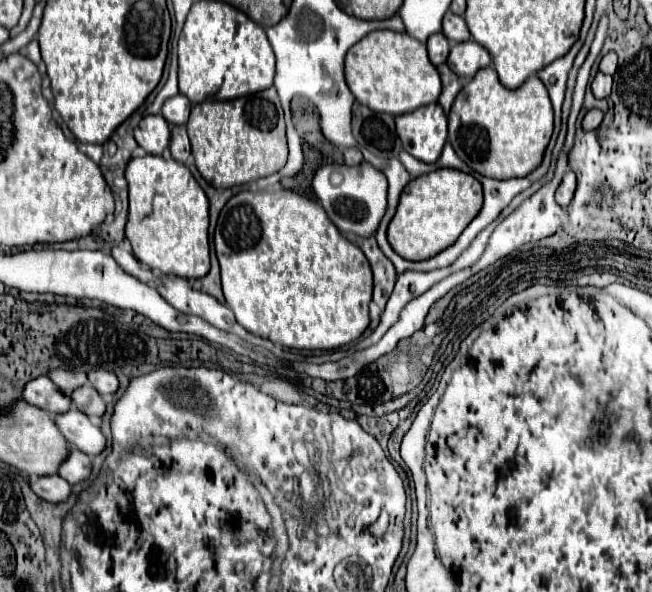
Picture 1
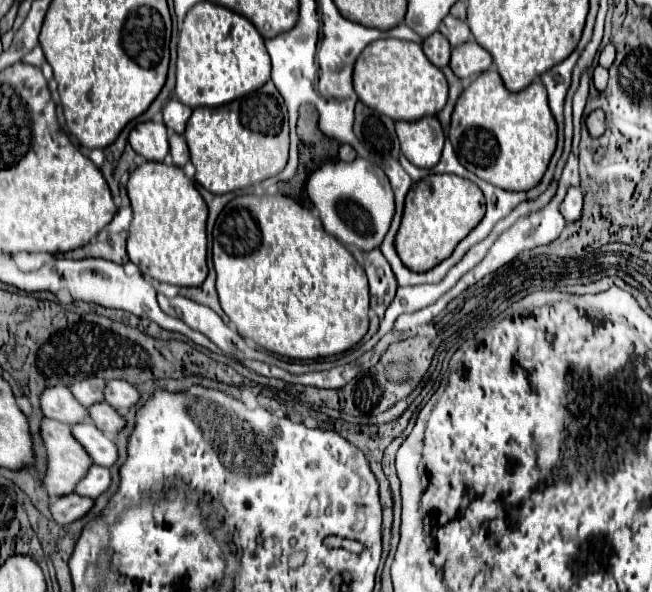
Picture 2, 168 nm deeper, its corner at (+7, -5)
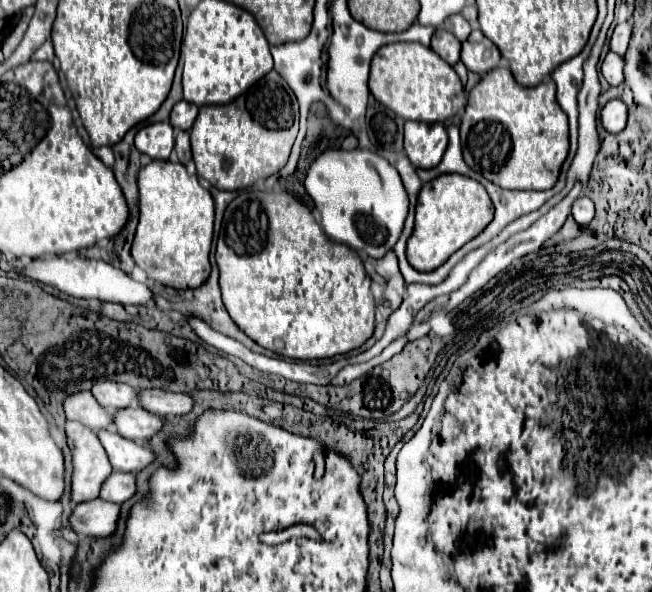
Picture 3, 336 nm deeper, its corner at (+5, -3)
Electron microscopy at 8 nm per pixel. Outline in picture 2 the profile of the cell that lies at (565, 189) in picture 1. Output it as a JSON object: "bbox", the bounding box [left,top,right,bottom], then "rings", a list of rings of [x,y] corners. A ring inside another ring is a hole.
{"bbox":[560,186,582,222],"rings":[[[570,186],[560,204],[560,214],[566,218],[566,222],[572,222],[572,220],[580,218],[580,210],[582,210],[582,192],[580,192],[580,188]]]}

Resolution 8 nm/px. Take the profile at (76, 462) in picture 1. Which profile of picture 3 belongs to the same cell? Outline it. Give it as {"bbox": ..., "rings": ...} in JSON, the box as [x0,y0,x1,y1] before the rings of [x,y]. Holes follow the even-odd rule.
{"bbox":[100,472,136,504],"rings":[[[114,472],[114,476],[110,476],[110,480],[106,480],[106,484],[102,486],[100,498],[122,504],[130,500],[134,494],[136,494],[136,476],[126,472]]]}

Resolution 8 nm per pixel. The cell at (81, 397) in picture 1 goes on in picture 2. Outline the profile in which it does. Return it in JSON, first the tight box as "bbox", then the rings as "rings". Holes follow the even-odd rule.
{"bbox":[88,402,124,438],"rings":[[[96,402],[94,406],[90,406],[88,416],[92,418],[94,426],[98,430],[102,430],[108,438],[114,438],[116,432],[124,426],[124,418],[106,402]]]}

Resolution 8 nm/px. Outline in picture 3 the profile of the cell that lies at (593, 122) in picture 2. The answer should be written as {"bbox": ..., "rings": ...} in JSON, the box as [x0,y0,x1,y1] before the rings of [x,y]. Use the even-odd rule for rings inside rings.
{"bbox":[600,98,628,132],"rings":[[[620,98],[610,100],[604,106],[604,110],[600,112],[600,120],[602,120],[602,126],[608,132],[620,132],[620,130],[624,130],[626,120],[628,120],[628,106],[626,106],[626,102],[620,100]]]}

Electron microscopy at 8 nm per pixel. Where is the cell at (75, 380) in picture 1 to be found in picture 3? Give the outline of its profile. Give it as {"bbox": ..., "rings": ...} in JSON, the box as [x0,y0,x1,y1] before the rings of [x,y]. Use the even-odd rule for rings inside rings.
{"bbox":[92,382,140,410],"rings":[[[96,382],[92,386],[92,394],[96,396],[96,400],[104,408],[110,408],[110,410],[140,406],[138,390],[128,386],[128,384],[120,384],[120,382]]]}

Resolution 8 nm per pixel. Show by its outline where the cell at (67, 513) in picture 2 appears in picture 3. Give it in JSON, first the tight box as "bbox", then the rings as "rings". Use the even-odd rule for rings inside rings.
{"bbox":[70,500,120,538],"rings":[[[88,500],[74,508],[70,522],[76,534],[88,538],[110,538],[116,532],[120,504],[106,500]]]}

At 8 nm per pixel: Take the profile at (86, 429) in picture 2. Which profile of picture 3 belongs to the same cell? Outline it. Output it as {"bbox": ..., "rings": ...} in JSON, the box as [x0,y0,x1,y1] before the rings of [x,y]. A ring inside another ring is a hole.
{"bbox":[98,430,154,472],"rings":[[[100,430],[98,438],[106,448],[110,464],[120,472],[140,472],[154,462],[154,452],[134,440],[120,436],[114,430]]]}

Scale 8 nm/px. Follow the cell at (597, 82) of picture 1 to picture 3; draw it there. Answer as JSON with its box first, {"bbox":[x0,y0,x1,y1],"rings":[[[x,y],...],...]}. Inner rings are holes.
{"bbox":[602,52,624,86],"rings":[[[608,52],[602,62],[602,74],[610,86],[620,86],[624,82],[624,56]]]}

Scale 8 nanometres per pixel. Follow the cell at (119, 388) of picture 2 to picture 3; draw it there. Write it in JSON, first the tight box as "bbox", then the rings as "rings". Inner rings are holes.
{"bbox":[140,390,194,416],"rings":[[[140,390],[142,406],[160,416],[186,416],[192,412],[194,400],[190,394],[172,394],[164,390]]]}

